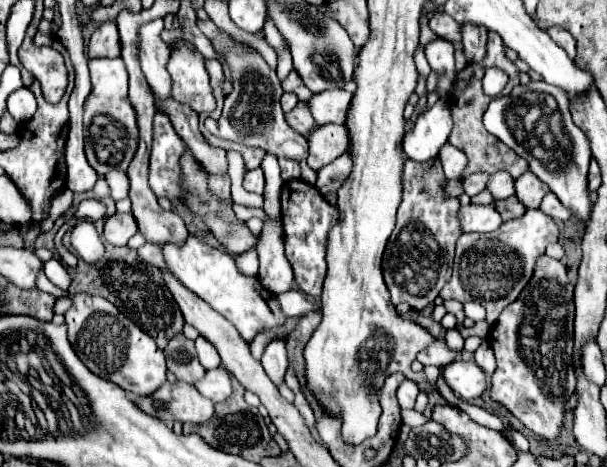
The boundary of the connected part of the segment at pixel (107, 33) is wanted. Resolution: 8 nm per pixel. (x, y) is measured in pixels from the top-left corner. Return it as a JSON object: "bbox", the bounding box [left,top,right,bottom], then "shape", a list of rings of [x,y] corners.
{"bbox":[89,21,121,57],"shape":[[[113,21],[103,23],[89,41],[89,57],[119,57],[121,55],[121,43],[119,43],[119,31]]]}

